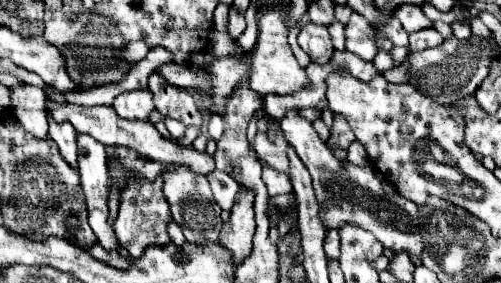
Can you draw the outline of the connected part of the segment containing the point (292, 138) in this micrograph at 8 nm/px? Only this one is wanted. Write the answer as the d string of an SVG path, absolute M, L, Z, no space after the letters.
M294 109L294 113L286 113L286 117L280 121L280 127L284 131L286 141L296 149L298 157L310 171L316 199L320 203L320 217L326 229L338 229L338 225L344 223L356 223L362 229L374 233L374 237L384 245L384 249L392 253L406 251L416 267L422 265L424 241L420 227L416 225L418 205L406 201L398 193L388 197L382 191L382 177L378 177L378 173L374 173L372 167L356 167L346 161L338 161L330 153L326 143L318 137L312 123L298 115L298 109Z

